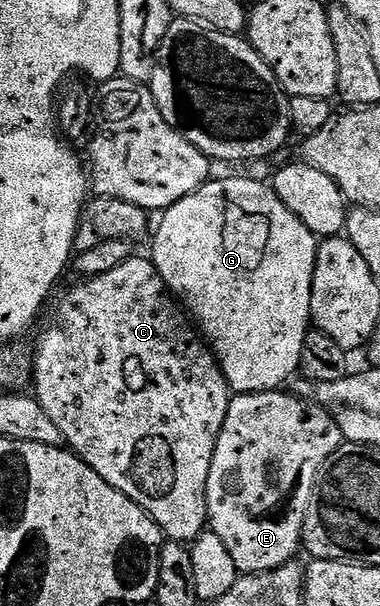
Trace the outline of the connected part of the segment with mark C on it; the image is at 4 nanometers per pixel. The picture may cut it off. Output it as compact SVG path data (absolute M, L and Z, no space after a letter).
M135 256L123 260L121 264L114 266L114 270L100 276L81 279L77 288L72 288L65 294L64 301L60 304L60 325L50 329L41 338L40 345L35 345L34 348L34 395L42 410L50 414L50 422L54 422L54 426L58 426L58 430L64 435L64 444L71 451L87 462L103 480L110 482L110 486L142 506L142 510L148 512L148 517L157 524L168 540L191 542L205 531L208 524L210 466L220 431L226 422L230 389L227 378L216 363L216 357L212 355L207 343L194 331L189 317L178 307L172 293L164 285L164 279L158 274L156 265L151 259L144 257L143 260L142 257Z

